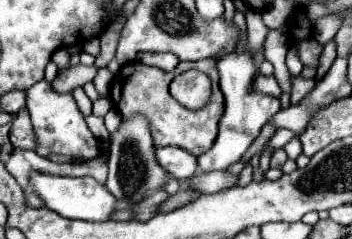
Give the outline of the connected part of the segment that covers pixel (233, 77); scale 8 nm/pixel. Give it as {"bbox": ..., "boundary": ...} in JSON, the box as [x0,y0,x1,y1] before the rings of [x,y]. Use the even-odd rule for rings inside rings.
{"bbox":[198,51,280,171],"boundary":[[[248,51],[242,53],[230,53],[224,59],[218,59],[218,73],[220,73],[220,89],[224,93],[224,115],[220,119],[220,131],[214,141],[214,147],[208,149],[204,155],[198,157],[200,171],[224,171],[228,165],[240,161],[240,157],[246,153],[250,143],[260,133],[262,125],[278,113],[280,99],[264,95],[254,89],[254,77],[256,77],[256,65]]]}

